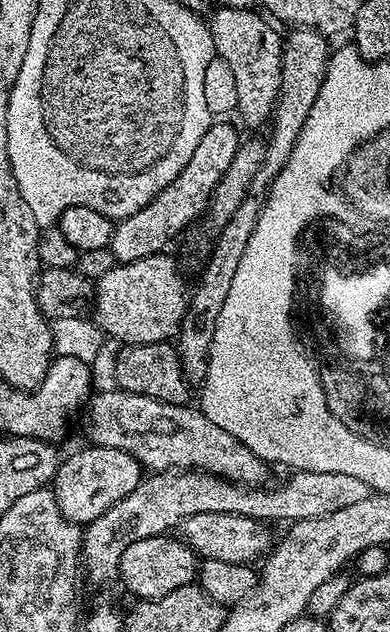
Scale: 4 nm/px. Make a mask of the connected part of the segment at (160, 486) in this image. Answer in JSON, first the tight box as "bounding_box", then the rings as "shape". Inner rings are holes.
{"bounding_box":[82,470,373,584],"shape":[[[198,470],[144,475],[137,487],[121,498],[121,502],[109,506],[101,518],[83,528],[82,571],[86,579],[88,576],[95,584],[118,581],[121,554],[125,554],[128,546],[133,546],[133,542],[141,542],[141,538],[170,533],[178,529],[185,518],[193,518],[193,514],[237,514],[260,522],[294,522],[334,514],[337,510],[353,506],[373,495],[368,484],[349,474],[295,470],[288,476],[291,476],[288,480],[271,488],[234,484],[232,480]]]}

